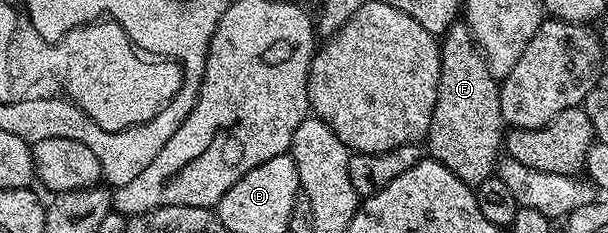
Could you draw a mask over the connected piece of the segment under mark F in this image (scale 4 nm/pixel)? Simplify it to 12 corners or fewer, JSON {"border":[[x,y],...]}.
{"border":[[465,24],[439,42],[426,153],[466,186],[496,173],[500,83]]}

